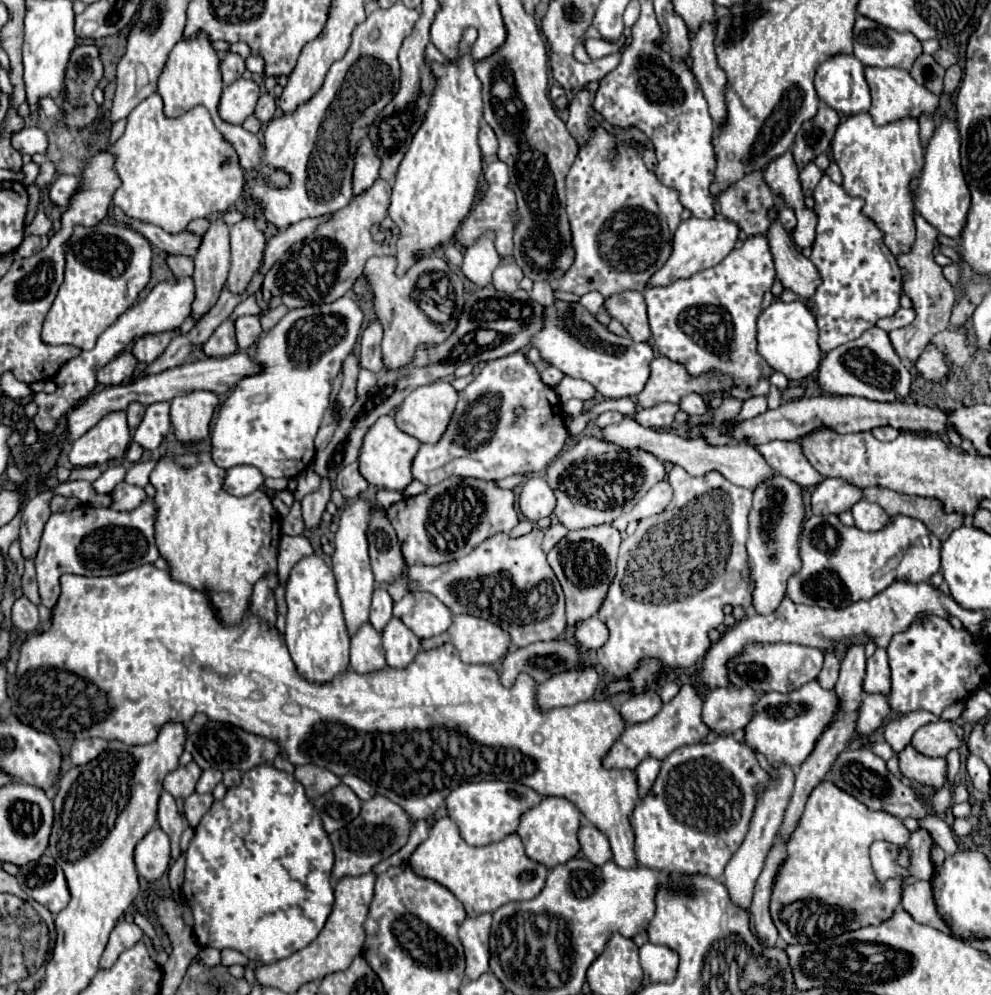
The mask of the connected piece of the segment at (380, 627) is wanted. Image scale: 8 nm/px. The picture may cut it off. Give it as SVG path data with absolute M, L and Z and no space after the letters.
M384 587L376 589L372 597L372 607L370 607L370 625L378 633L382 633L390 619L392 619L392 599Z

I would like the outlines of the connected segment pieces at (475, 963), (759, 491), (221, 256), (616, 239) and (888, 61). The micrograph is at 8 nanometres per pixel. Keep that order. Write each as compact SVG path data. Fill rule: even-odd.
M484 913L476 919L466 917L466 921L460 925L460 941L466 953L466 977L468 979L478 979L480 975L490 971L490 965L488 965L490 925L492 925L490 913Z
M780 473L768 477L754 489L752 511L748 515L750 537L746 543L746 551L748 551L748 577L752 587L752 605L758 615L770 615L776 611L780 601L786 597L788 579L796 575L802 567L800 533L804 523L804 509L806 509L804 489ZM778 497L784 501L780 509L780 517L774 525L768 525L768 529L764 529L762 513L770 503L774 503L772 499L778 499Z
M216 219L210 229L204 233L202 245L194 257L194 283L196 283L196 299L192 303L192 317L198 321L208 313L210 307L218 301L226 275L230 269L230 243L228 243L228 227Z
M598 125L590 143L580 147L578 157L570 167L566 179L566 211L570 217L576 259L572 271L568 271L564 279L552 283L556 291L570 291L580 297L598 291L604 299L624 291L644 291L646 281L672 253L668 219L652 197L652 189L664 185L644 167L642 159L634 155L634 149L620 147L618 163L612 165L610 153L616 147L616 137Z
M858 15L854 25L854 55L866 67L898 67L910 71L922 55L922 43L912 33L898 33Z

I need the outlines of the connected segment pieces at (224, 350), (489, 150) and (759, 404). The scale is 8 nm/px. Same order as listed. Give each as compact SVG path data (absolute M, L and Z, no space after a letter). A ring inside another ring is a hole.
M226 319L214 333L212 337L204 343L204 353L208 357L228 357L238 351L236 347L236 335L234 335L234 325L230 319Z
M484 121L480 125L480 149L482 149L484 157L490 157L490 155L494 155L498 151L498 139L496 139L492 127L488 123L484 123Z
M750 397L750 399L746 399L746 401L742 403L740 413L738 413L732 421L728 421L728 423L734 425L734 423L738 423L738 421L752 419L752 417L764 413L764 411L766 411L766 397Z

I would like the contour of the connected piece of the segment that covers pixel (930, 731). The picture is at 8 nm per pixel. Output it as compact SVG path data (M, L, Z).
M936 721L922 725L910 745L926 757L946 757L952 749L958 749L964 741L964 729L952 721Z

